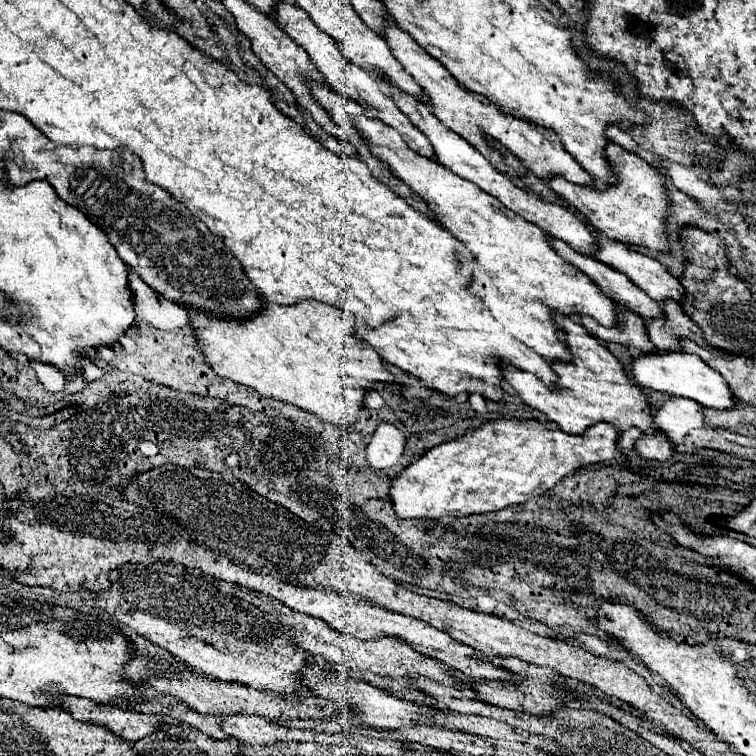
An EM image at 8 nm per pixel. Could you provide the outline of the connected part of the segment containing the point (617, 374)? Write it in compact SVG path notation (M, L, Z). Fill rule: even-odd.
M556 317L556 323L564 327L568 349L574 355L574 363L560 363L560 361L552 363L554 371L558 373L558 389L548 391L548 387L544 387L544 383L540 383L536 375L516 371L514 367L508 367L508 365L504 367L506 383L520 395L520 399L526 405L546 413L550 421L558 423L570 435L580 435L598 421L614 425L618 433L624 433L630 427L636 427L642 431L642 437L634 443L636 453L642 459L668 461L676 447L652 421L652 409L648 401L650 395L646 395L644 389L632 385L622 363L604 345L600 345L592 335L588 335L588 331L582 325L574 323L568 317Z

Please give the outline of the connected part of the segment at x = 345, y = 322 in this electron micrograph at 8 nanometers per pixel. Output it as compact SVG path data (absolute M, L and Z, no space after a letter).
M264 301L264 311L248 323L224 323L224 319L208 319L200 311L188 311L188 317L196 329L200 351L218 375L252 387L264 397L296 405L326 423L354 427L358 411L364 409L364 395L378 383L400 393L380 355L356 339L352 315L336 307L318 301L288 307Z

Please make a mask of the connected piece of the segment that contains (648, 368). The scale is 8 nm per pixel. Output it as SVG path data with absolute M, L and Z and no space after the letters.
M688 353L640 355L632 361L632 375L634 375L634 381L640 387L662 391L662 393L676 395L676 397L688 397L688 399L694 399L696 403L704 405L704 407L712 407L712 409L718 409L718 411L730 411L730 409L736 407L734 395L732 395L726 379L718 371L708 367L696 355L688 355Z

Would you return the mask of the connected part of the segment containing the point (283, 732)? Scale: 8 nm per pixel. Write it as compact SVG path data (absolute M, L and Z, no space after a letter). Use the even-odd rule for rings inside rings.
M228 715L222 719L222 729L242 743L250 745L272 745L276 741L296 741L296 733L302 735L302 729L286 729L276 723L268 723L258 715Z

